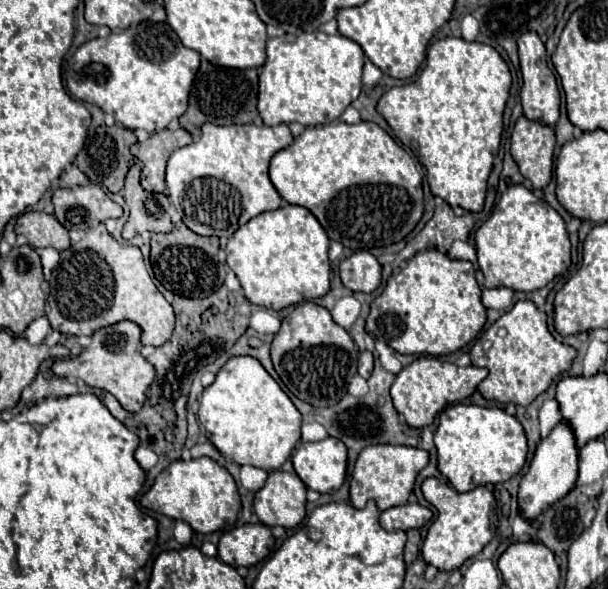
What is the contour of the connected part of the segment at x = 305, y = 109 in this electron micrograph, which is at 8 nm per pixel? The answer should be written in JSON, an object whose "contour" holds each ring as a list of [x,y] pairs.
{"contour":[[[323,31],[301,33],[297,35],[283,35],[266,41],[266,61],[259,73],[259,97],[257,97],[257,111],[265,125],[273,127],[279,123],[301,123],[301,125],[319,125],[337,121],[339,115],[359,97],[361,91],[361,69],[365,63],[363,49],[343,37],[343,35],[327,35]]]}

